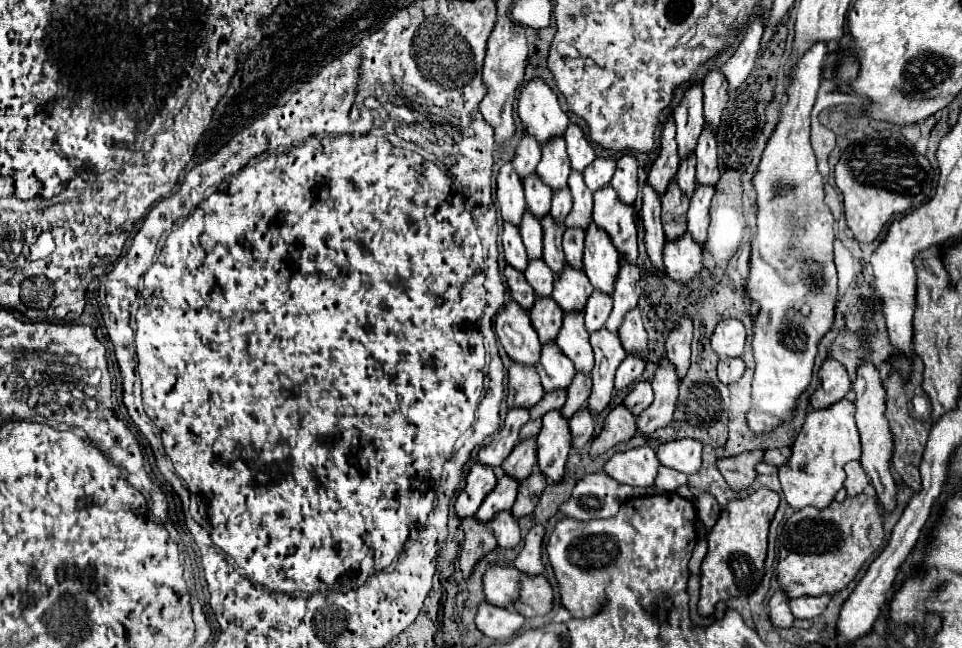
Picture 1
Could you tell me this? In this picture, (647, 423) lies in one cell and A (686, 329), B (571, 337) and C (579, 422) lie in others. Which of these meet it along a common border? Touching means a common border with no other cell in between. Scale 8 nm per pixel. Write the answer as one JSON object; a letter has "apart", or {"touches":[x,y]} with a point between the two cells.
{"A":{"touches":[672,367]},"B":"apart","C":"apart"}

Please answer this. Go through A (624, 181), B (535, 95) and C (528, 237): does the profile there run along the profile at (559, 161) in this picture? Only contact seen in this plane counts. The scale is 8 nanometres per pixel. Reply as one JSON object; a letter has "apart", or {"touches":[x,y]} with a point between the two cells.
{"A":"apart","B":{"touches":[552,140]},"C":"apart"}

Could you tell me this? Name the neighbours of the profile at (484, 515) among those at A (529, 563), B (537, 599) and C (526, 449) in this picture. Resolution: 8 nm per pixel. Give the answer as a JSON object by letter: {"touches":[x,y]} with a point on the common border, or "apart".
{"A":"apart","B":"apart","C":{"touches":[510,478]}}

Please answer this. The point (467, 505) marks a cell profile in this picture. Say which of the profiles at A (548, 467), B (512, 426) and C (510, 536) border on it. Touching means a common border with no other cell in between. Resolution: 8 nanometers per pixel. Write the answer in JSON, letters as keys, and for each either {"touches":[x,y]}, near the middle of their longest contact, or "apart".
{"A":"apart","B":{"touches":[487,466]},"C":"apart"}

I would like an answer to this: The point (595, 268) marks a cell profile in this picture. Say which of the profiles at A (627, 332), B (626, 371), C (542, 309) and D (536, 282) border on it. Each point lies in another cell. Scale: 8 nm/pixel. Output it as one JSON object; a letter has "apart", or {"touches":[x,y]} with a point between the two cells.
{"A":"apart","B":"apart","C":"apart","D":"apart"}

